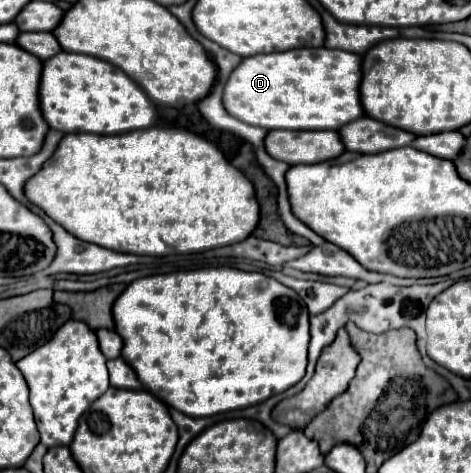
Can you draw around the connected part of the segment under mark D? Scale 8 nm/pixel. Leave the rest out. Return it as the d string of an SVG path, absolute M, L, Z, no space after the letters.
M324 46L254 54L242 58L230 74L222 104L230 116L266 130L338 130L346 122L364 116L358 92L360 62L358 54L326 50Z

